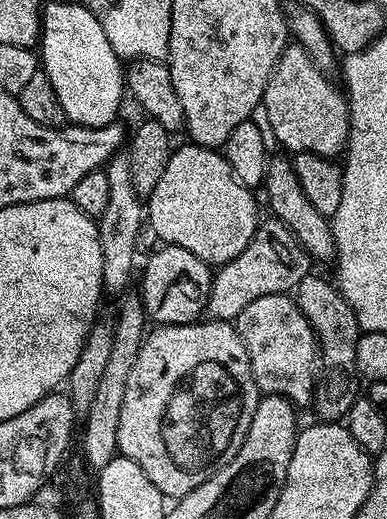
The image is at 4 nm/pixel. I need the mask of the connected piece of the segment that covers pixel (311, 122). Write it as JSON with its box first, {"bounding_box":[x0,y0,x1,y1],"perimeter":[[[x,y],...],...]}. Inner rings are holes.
{"bounding_box":[264,44,348,159],"perimeter":[[[295,44],[285,46],[268,77],[268,83],[264,89],[264,101],[266,106],[265,119],[267,119],[277,143],[281,147],[292,150],[293,155],[317,154],[323,158],[335,159],[345,153],[348,145],[348,100],[343,89],[340,90],[328,79],[329,75],[320,70],[314,64],[310,55]]]}

